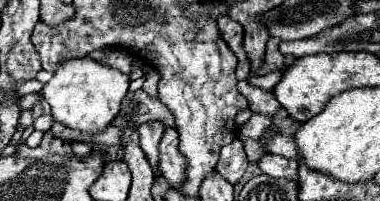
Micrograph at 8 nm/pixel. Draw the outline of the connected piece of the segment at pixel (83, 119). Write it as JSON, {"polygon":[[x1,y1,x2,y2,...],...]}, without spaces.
{"polygon":[[91,57,61,61,53,71,53,77,43,85,43,99,51,105,51,115,55,121,89,133,101,133,111,125,121,109,121,101,129,89,129,75,93,61]]}

